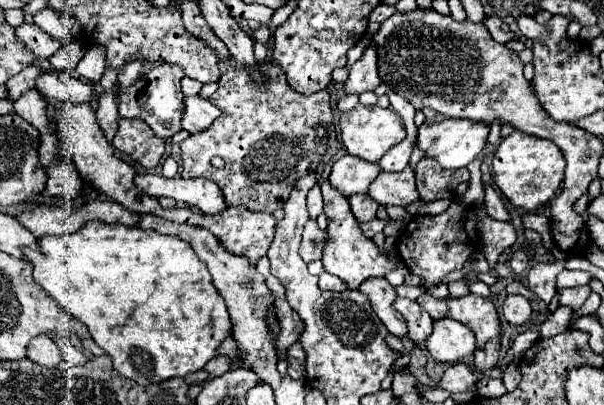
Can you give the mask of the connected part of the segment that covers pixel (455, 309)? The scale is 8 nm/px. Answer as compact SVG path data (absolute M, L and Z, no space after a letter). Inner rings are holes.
M469 293L459 299L449 297L447 305L449 305L447 317L467 325L477 337L477 347L483 347L493 335L499 335L501 323L495 305L487 297Z

